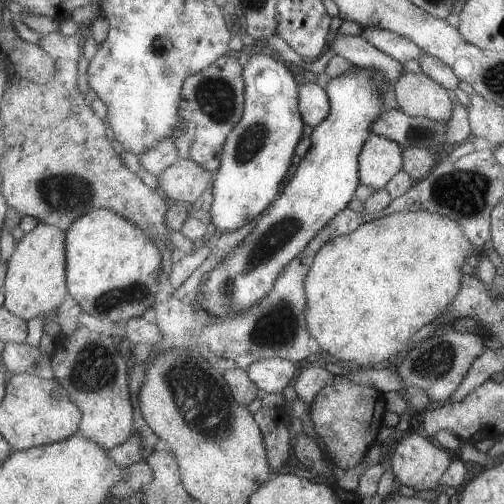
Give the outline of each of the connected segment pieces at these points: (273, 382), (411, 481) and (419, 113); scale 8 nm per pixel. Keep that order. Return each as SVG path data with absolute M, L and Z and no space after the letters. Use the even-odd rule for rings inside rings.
M275 357L254 362L248 373L261 392L283 392L295 378L297 366L293 361Z
M410 432L407 438L403 438L394 451L391 466L403 485L411 486L415 491L433 490L439 488L443 474L451 466L451 454L445 447L437 446L435 440L431 442L428 437Z
M423 72L405 74L394 84L401 110L412 117L449 121L454 102L447 89Z

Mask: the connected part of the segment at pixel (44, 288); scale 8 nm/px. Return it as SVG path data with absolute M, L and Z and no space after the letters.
M39 223L33 232L24 235L7 263L8 269L3 284L5 301L3 306L24 318L26 321L41 314L47 316L51 310L57 310L67 294L68 289L68 252L67 233L58 226Z

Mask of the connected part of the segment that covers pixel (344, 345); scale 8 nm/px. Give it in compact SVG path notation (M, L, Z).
M401 211L387 215L382 219L369 221L361 225L356 231L350 234L332 238L323 249L317 253L312 270L308 274L306 282L306 295L308 296L308 308L306 309L306 321L308 329L312 334L313 342L317 349L323 349L341 364L356 368L376 368L395 363L407 350L412 347L411 338L415 332L419 332L425 324L431 324L441 320L448 308L456 300L464 285L463 264L471 254L479 254L477 247L464 233L464 228L459 221L445 215L431 211Z

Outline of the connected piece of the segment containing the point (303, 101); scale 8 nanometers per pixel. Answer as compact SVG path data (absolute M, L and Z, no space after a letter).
M305 83L300 86L300 111L307 125L314 129L330 113L330 100L326 88L317 83Z

